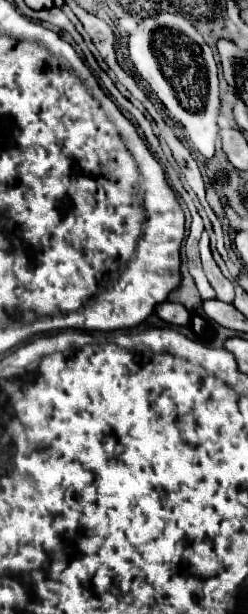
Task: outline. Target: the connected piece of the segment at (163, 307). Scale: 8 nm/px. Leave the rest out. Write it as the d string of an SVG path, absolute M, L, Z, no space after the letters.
M162 302L156 306L156 314L168 322L168 324L176 324L176 326L186 326L190 322L190 312L182 306L182 304L174 304L174 302Z

